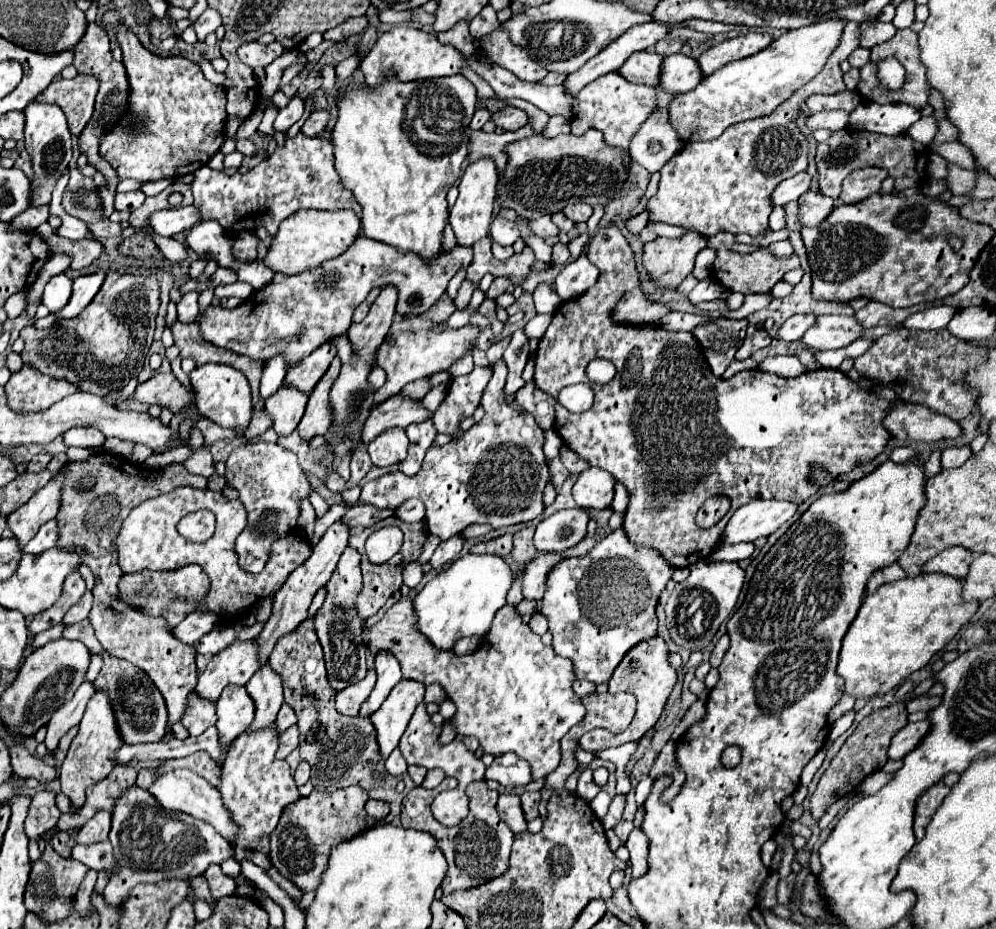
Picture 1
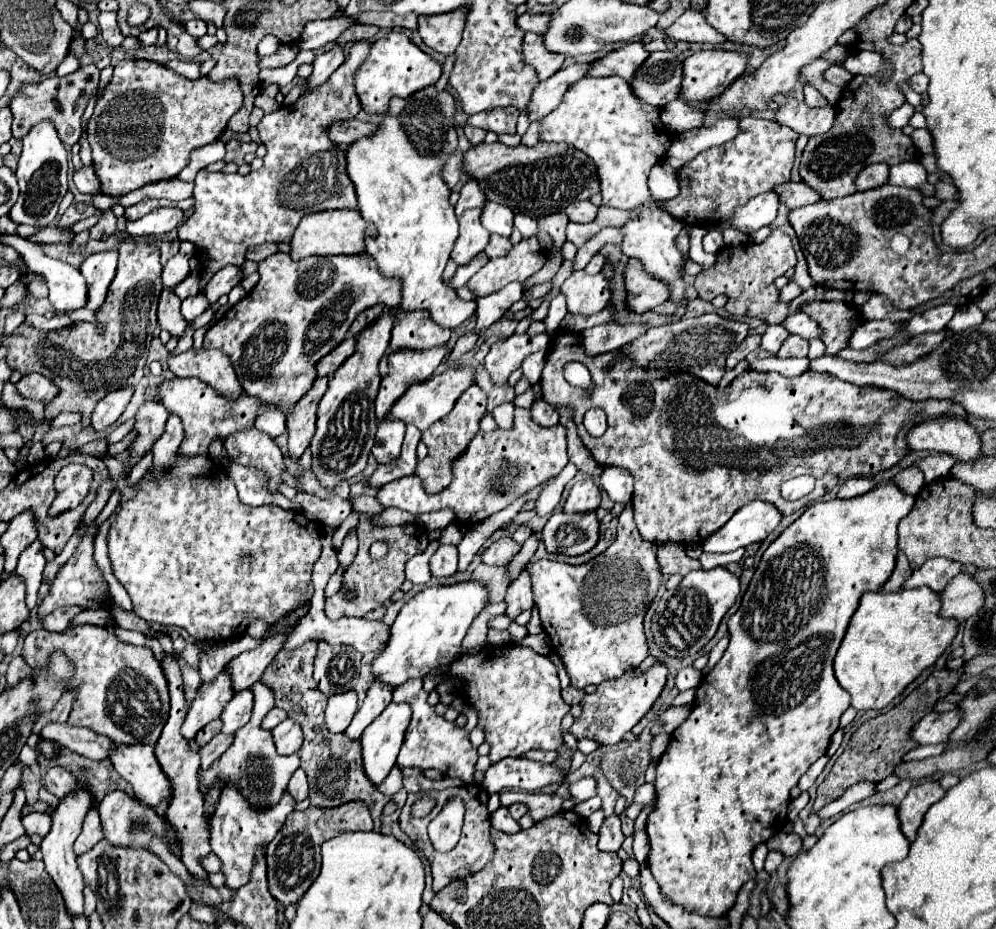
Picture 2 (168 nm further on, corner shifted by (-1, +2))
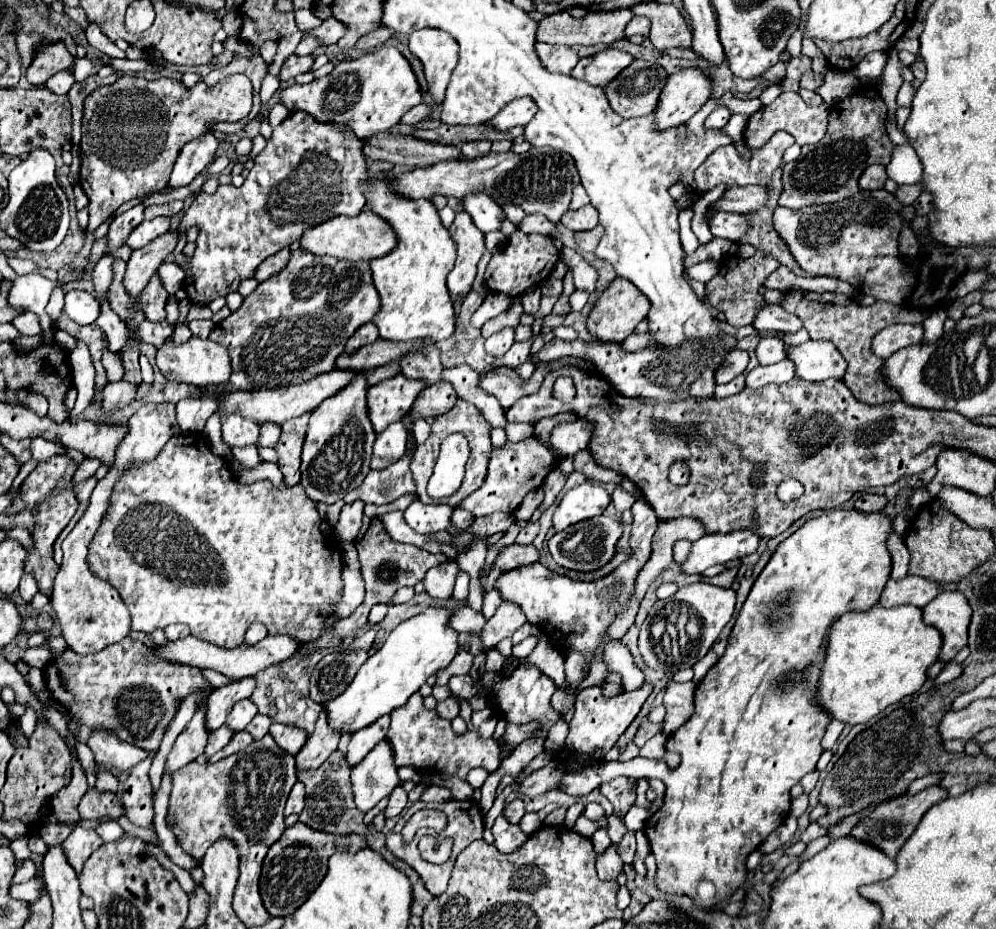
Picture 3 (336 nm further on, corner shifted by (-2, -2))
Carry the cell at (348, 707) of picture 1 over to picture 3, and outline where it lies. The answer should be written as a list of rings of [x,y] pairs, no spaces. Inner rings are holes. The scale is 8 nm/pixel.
[[[324,712],[320,714],[314,732],[308,736],[302,750],[296,754],[296,768],[298,770],[316,770],[324,760],[338,748],[340,736],[328,728],[328,718]]]

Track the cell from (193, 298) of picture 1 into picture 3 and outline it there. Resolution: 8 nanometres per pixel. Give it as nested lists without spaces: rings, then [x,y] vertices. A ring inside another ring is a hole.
[[[192,304],[190,312],[188,312],[188,320],[204,320],[204,318],[212,318],[212,312],[208,306],[200,306],[200,304]]]

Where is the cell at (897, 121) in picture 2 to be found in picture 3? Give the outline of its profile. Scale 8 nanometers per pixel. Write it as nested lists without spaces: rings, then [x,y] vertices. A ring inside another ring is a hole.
[[[904,82],[898,91],[896,102],[900,106],[911,106],[914,95],[915,90],[912,84]]]

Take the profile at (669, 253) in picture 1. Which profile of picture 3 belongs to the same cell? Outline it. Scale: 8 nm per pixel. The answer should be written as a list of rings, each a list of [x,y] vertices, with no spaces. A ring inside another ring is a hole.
[[[616,278],[596,300],[592,312],[588,314],[586,328],[600,342],[618,342],[620,344],[624,338],[628,338],[634,332],[636,324],[646,318],[648,310],[650,310],[648,298],[640,290],[636,290],[636,286],[632,282],[628,282],[624,278]]]

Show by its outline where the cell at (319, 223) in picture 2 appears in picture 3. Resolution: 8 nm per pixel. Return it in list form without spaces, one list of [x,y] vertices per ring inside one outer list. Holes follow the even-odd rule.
[[[362,210],[356,216],[336,216],[324,224],[318,224],[316,228],[310,228],[302,236],[302,248],[310,250],[316,256],[334,256],[340,260],[372,260],[386,256],[396,248],[396,232],[392,226],[376,216],[372,210]]]

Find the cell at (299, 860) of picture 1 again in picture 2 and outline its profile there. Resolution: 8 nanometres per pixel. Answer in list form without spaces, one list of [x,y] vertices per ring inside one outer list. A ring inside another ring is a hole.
[[[351,800],[337,808],[309,806],[303,812],[291,812],[285,826],[267,846],[269,892],[283,904],[295,904],[309,890],[321,868],[321,844],[347,830],[373,830],[369,806],[363,800]]]

